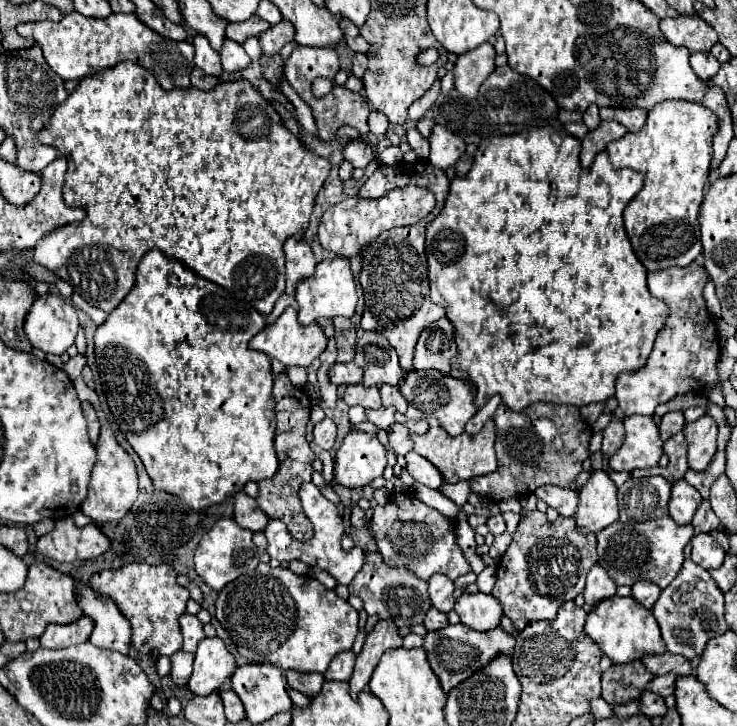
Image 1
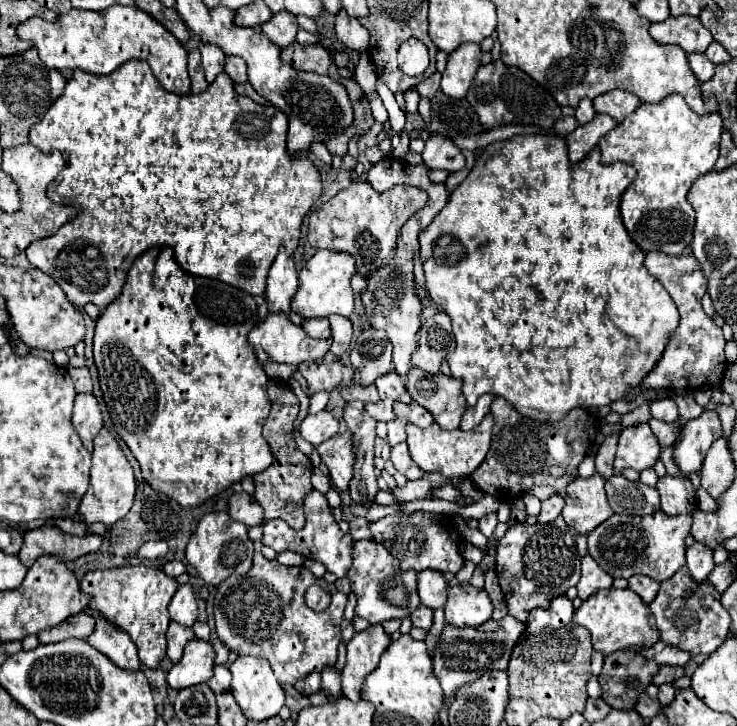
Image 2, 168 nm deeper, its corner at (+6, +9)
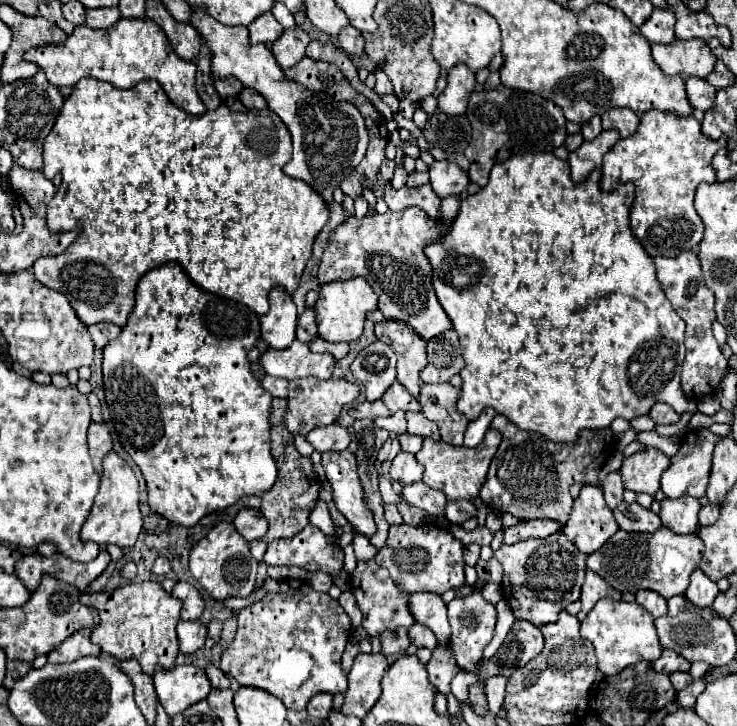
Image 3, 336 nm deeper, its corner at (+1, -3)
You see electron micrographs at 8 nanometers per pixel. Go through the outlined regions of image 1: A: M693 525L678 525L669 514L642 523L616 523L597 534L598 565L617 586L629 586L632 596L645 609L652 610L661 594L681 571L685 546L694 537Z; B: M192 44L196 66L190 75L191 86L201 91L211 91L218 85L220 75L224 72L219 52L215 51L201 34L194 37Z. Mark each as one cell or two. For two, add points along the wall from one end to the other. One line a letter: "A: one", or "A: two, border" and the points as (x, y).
A: two, border (630, 586), (637, 580), (645, 579), (650, 580), (661, 589)
B: two, border (196, 66), (206, 74), (219, 78)

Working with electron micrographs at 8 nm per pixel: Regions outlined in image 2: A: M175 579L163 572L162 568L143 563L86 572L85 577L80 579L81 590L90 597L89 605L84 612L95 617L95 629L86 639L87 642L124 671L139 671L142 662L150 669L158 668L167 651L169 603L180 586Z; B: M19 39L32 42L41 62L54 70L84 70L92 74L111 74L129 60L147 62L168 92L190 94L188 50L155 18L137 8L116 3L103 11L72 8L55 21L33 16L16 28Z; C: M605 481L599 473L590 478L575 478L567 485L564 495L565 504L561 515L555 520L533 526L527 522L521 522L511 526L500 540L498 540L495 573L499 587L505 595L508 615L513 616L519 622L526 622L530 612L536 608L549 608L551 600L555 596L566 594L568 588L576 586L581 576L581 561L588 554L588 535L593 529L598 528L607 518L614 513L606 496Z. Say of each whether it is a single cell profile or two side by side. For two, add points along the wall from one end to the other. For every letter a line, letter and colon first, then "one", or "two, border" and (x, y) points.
A: two, border (88, 607), (97, 610), (129, 636), (134, 644), (137, 657), (141, 662)
B: one
C: two, border (561, 514), (577, 531), (587, 535)

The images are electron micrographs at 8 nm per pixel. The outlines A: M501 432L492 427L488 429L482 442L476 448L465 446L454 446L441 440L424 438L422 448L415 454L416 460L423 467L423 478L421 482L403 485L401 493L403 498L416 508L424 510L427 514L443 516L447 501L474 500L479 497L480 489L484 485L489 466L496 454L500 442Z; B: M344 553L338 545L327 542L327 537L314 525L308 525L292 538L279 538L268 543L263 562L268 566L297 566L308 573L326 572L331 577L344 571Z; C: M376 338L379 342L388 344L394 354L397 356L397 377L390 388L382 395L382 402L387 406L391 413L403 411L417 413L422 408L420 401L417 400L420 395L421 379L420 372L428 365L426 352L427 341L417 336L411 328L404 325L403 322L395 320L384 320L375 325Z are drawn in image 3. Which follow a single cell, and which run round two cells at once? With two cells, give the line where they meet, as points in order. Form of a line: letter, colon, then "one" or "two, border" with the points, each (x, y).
A: two, border (421, 482), (423, 481), (430, 487), (438, 489), (447, 500)
B: one
C: two, border (396, 381), (413, 397), (417, 398)

